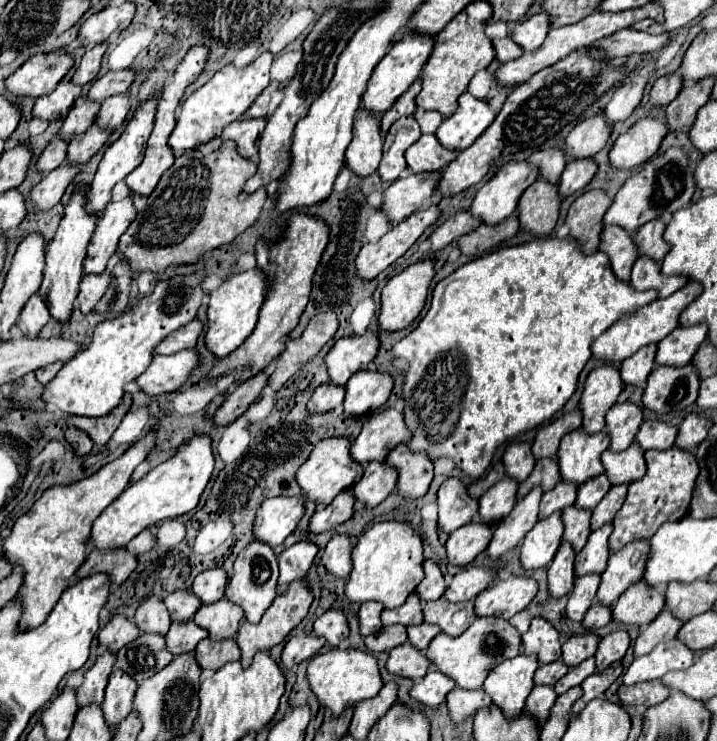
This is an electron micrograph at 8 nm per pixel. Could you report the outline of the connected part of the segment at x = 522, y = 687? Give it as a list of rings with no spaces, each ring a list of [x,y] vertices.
[[[518,654],[516,658],[504,660],[504,664],[496,666],[484,680],[486,694],[502,710],[502,714],[508,716],[508,720],[514,720],[522,714],[524,700],[534,688],[532,676],[536,668],[536,656]]]

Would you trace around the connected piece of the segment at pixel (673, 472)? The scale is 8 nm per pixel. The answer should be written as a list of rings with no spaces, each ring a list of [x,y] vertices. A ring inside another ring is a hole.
[[[670,448],[670,450],[652,450],[644,454],[646,458],[646,474],[642,480],[632,482],[628,486],[628,496],[618,510],[612,526],[612,534],[608,540],[610,552],[618,552],[626,544],[634,540],[648,540],[656,528],[664,522],[676,522],[682,520],[688,512],[692,490],[694,490],[694,480],[696,480],[696,458],[692,452],[684,452],[680,448]]]

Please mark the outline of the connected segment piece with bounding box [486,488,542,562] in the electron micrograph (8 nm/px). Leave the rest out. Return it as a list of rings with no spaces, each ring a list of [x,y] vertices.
[[[540,488],[530,490],[530,494],[522,502],[518,502],[512,508],[512,512],[504,520],[500,520],[498,526],[494,526],[492,542],[486,548],[488,556],[494,562],[498,562],[508,550],[516,548],[520,544],[520,540],[530,532],[530,528],[538,522],[536,514],[538,514],[540,496],[542,496]]]

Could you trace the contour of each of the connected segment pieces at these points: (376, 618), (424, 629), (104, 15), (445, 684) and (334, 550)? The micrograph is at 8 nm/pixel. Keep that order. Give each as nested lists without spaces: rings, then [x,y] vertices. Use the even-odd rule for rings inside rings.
[[[364,602],[360,606],[360,612],[358,612],[358,622],[360,622],[360,634],[362,636],[368,636],[368,634],[374,634],[382,628],[380,624],[380,612],[382,612],[384,606],[376,604],[376,602]]]
[[[418,624],[416,628],[408,628],[408,642],[410,642],[416,650],[424,652],[424,650],[428,648],[430,640],[432,640],[438,632],[440,632],[440,630],[438,630],[436,626],[432,626],[432,624]]]
[[[126,2],[122,6],[106,6],[104,10],[92,14],[78,30],[78,40],[82,48],[108,42],[114,32],[124,30],[134,16],[134,4]]]
[[[430,670],[420,682],[414,684],[414,688],[410,690],[410,698],[424,704],[424,706],[430,706],[430,708],[436,708],[444,702],[446,694],[454,688],[452,680],[444,678],[444,674],[436,672],[436,670]]]
[[[334,536],[326,550],[322,552],[322,558],[320,562],[324,564],[324,568],[336,576],[336,578],[348,578],[348,572],[352,570],[352,560],[350,560],[350,554],[352,554],[352,546],[350,546],[350,540],[348,536]]]

